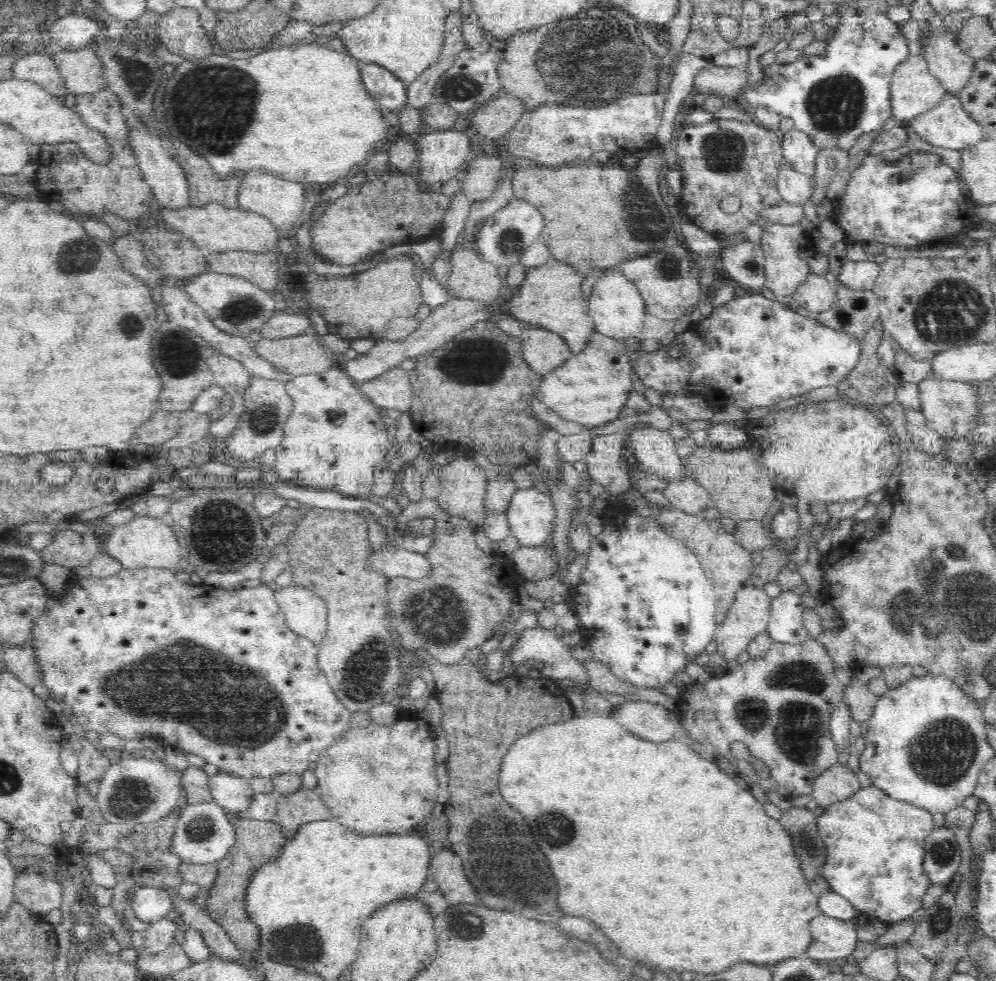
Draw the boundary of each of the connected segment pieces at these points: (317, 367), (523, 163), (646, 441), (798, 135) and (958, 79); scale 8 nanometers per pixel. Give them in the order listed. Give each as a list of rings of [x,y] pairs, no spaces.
[[[312,333],[281,339],[261,338],[254,349],[261,357],[293,377],[318,374],[332,367],[332,361]]]
[[[516,157],[514,163],[513,193],[516,198],[534,204],[542,212],[546,224],[542,232],[542,240],[546,242],[546,246],[550,248],[556,260],[574,264],[576,270],[584,266],[586,270],[602,268],[603,271],[611,269],[610,266],[617,268],[624,262],[637,259],[637,256],[660,251],[664,246],[678,245],[672,216],[658,190],[658,174],[648,178],[648,176],[638,174],[634,169],[624,169],[618,162],[606,165],[574,162],[558,168],[546,168],[534,163],[530,158]]]
[[[652,425],[645,428],[633,428],[628,434],[632,447],[632,460],[642,463],[650,472],[668,483],[686,478],[682,459],[679,458],[670,433]]]
[[[792,129],[782,135],[783,159],[790,162],[792,169],[812,178],[819,150],[814,141],[804,132]]]
[[[945,29],[935,34],[925,33],[922,38],[922,57],[928,63],[930,74],[953,94],[968,84],[977,62],[958,47],[956,39],[956,34]]]

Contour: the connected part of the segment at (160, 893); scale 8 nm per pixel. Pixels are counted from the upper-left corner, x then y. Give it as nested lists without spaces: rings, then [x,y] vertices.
[[[143,886],[135,889],[131,906],[137,918],[151,924],[165,918],[174,906],[174,899],[167,888]]]

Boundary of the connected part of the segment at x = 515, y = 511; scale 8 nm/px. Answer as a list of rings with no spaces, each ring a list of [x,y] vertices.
[[[533,487],[519,489],[505,512],[518,544],[531,547],[548,543],[556,521],[554,510],[551,497],[544,492]]]

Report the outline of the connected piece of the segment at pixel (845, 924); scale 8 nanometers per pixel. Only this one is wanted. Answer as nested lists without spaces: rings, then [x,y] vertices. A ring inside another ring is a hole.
[[[822,913],[809,924],[813,935],[806,956],[821,963],[845,960],[854,953],[859,942],[855,925],[850,921],[832,918]]]

